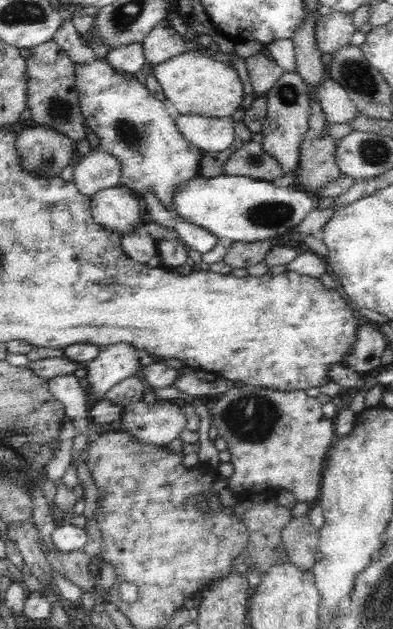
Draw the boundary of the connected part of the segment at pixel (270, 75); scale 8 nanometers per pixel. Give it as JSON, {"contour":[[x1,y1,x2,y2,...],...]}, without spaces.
{"contour":[[261,50,256,55,246,58,247,70,257,100,266,97,270,88,281,79,284,70]]}

